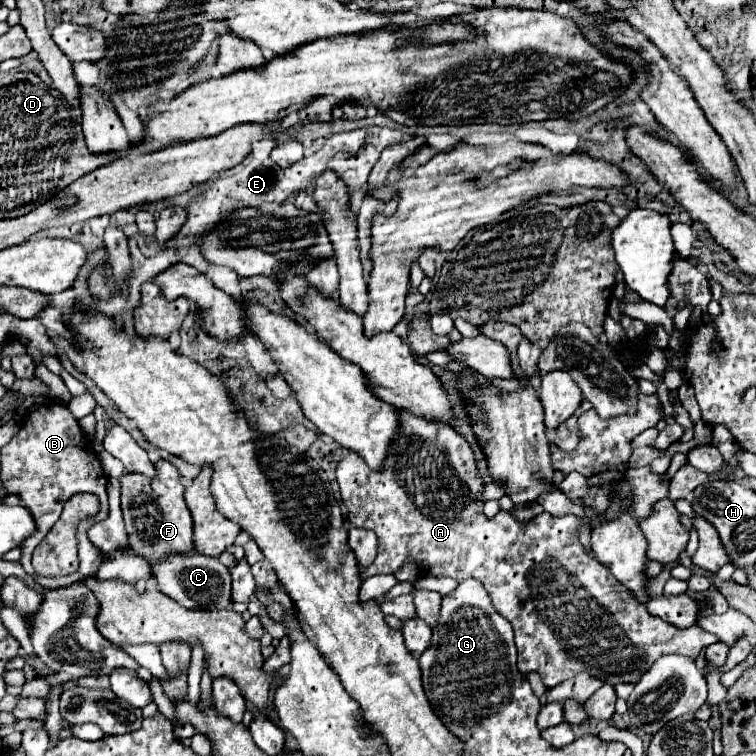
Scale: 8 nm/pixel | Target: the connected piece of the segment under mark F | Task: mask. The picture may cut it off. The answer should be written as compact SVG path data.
M160 459L156 463L158 475L154 479L142 475L122 475L122 513L130 547L148 563L164 561L168 555L186 555L194 551L194 527L192 515L184 503L184 485L180 483L178 469Z

